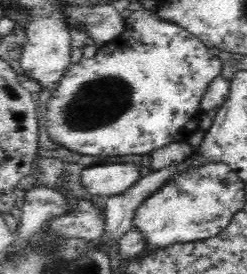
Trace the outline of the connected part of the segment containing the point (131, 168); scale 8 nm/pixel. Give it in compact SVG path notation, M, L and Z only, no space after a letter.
M99 163L84 167L81 185L92 196L119 195L135 185L142 177L139 165L133 163Z

